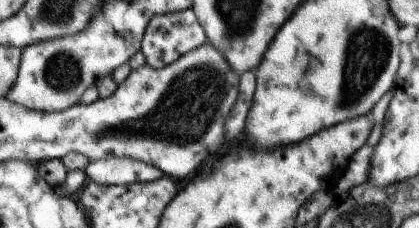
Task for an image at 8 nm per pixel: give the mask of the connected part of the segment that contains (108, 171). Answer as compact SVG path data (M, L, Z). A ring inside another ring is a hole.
M105 158L86 167L89 180L100 184L128 186L132 183L149 183L164 176L154 165L131 158Z

